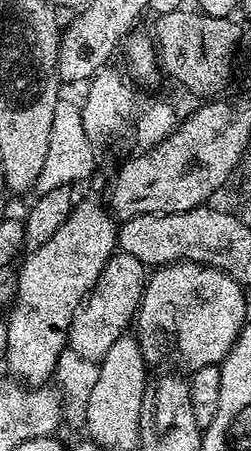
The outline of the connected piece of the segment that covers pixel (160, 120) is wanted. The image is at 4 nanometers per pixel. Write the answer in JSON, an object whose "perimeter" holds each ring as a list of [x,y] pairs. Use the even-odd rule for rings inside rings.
{"perimeter":[[[105,66],[89,82],[87,98],[81,104],[85,134],[88,135],[93,145],[100,146],[106,140],[121,135],[126,128],[135,128],[135,136],[145,144],[143,146],[159,144],[175,131],[179,122],[179,114],[176,114],[167,101],[145,93],[148,91],[135,90],[135,82],[128,73],[121,68],[119,70],[111,67]]]}

